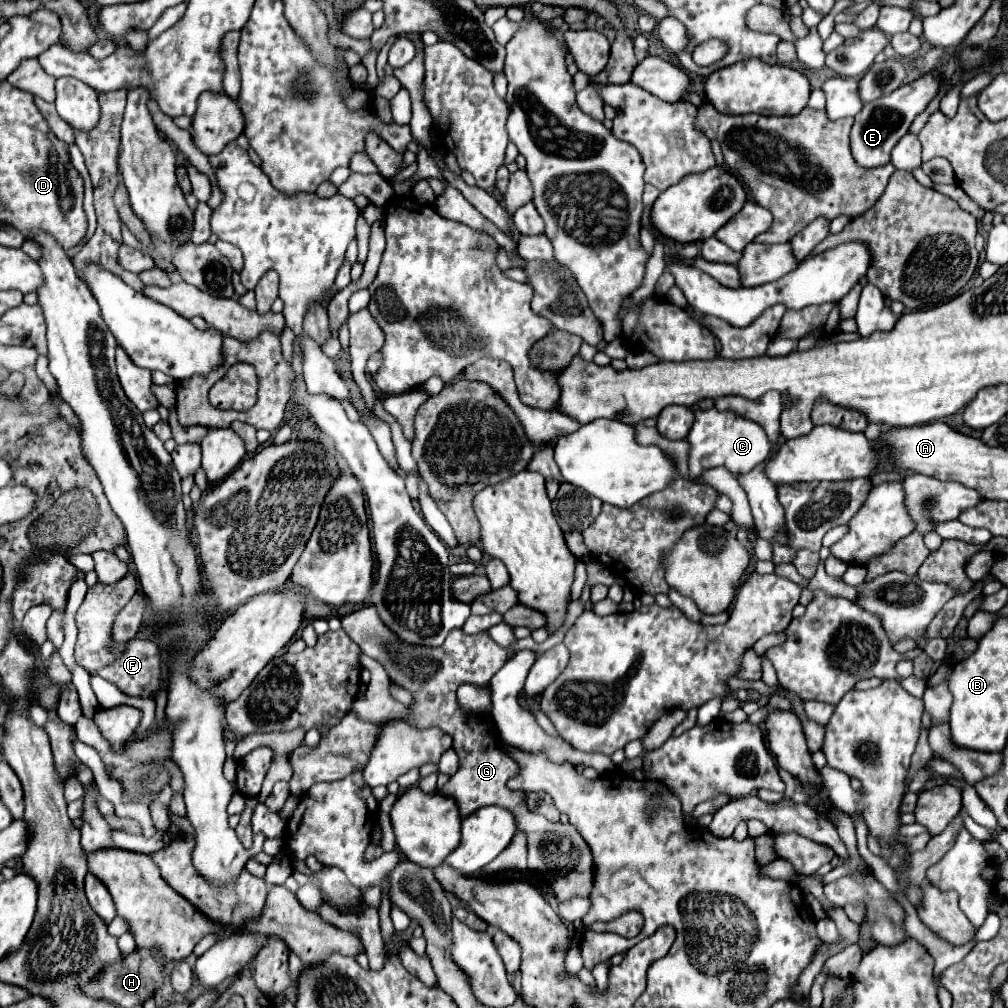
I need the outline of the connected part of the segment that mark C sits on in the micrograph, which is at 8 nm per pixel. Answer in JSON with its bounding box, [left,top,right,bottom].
[688,408,772,476]

